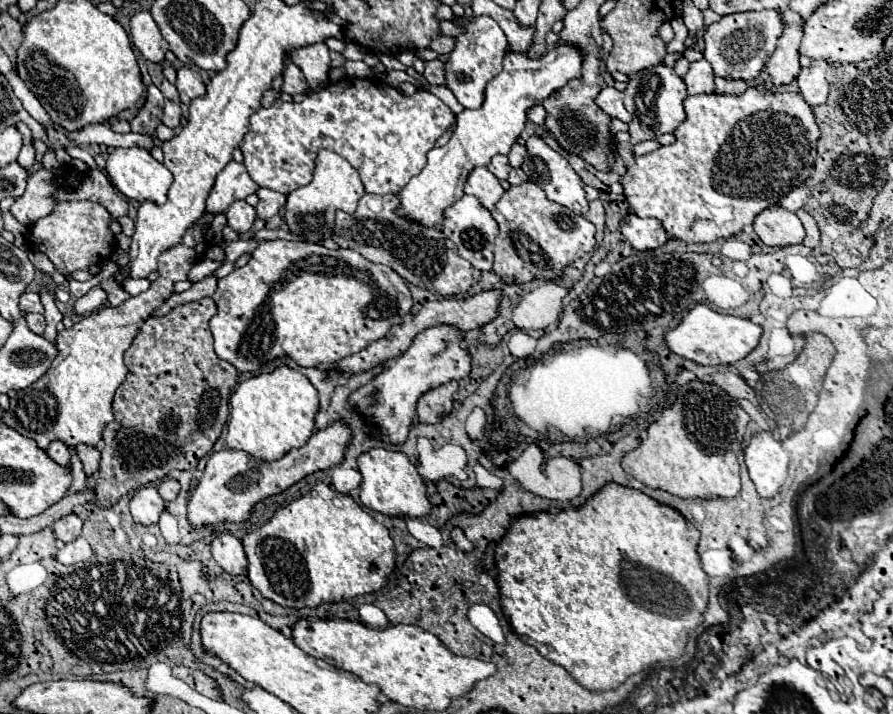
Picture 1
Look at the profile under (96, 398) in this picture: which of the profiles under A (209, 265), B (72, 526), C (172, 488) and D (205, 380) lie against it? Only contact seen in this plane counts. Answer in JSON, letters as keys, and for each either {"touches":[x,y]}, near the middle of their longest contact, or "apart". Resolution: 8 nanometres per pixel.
{"A":{"touches":[192,266]},"B":"apart","C":"apart","D":{"touches":[122,381]}}

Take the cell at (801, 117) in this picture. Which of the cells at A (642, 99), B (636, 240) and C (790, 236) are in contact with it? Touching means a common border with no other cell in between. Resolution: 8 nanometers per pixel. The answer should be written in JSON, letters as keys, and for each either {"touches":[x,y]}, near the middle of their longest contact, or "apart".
{"A":{"touches":[685,114]},"B":{"touches":[655,219]},"C":{"touches":[759,213]}}

